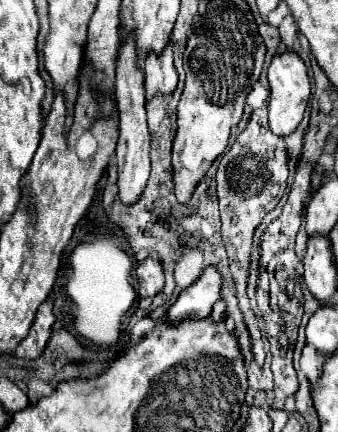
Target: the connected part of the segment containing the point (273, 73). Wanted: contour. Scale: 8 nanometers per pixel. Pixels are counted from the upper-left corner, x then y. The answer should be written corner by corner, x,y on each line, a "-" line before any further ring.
284,51
274,55
268,67
268,83
270,83
270,129
276,135
290,135
302,121
308,97
310,97
310,81
306,73
304,61
294,51

